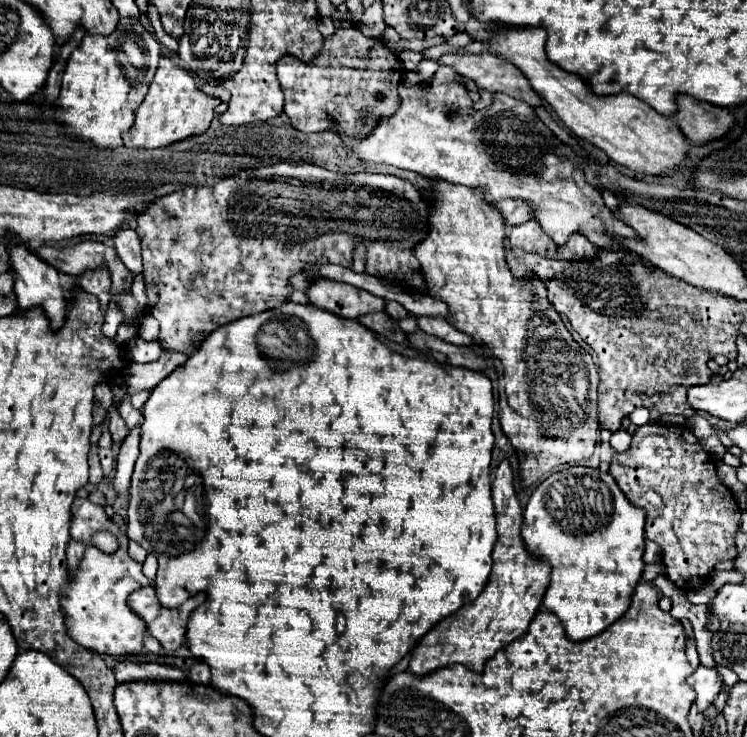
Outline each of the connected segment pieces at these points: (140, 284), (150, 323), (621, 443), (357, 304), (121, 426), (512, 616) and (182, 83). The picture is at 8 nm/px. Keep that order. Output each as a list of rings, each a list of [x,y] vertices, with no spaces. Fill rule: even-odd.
[[[135,275],[133,285],[131,288],[132,294],[139,303],[142,310],[147,308],[147,295],[145,293],[145,283],[143,281],[143,275]]]
[[[151,313],[147,317],[143,317],[141,329],[139,329],[139,337],[145,339],[145,341],[157,341],[159,339],[159,323]]]
[[[619,429],[619,431],[615,431],[611,435],[611,441],[609,443],[611,443],[611,447],[615,451],[627,451],[629,449],[629,443],[631,443],[631,435],[625,429]]]
[[[331,279],[313,281],[313,285],[307,289],[307,295],[315,307],[345,319],[357,319],[361,315],[385,309],[385,301],[381,297]]]
[[[111,407],[107,413],[109,413],[109,429],[111,429],[111,435],[113,435],[113,443],[115,443],[115,445],[121,445],[121,441],[123,441],[123,439],[127,437],[127,433],[129,433],[129,429],[125,427],[125,421],[121,419],[117,407]]]
[[[501,461],[501,465],[497,467],[495,479],[491,483],[491,497],[493,497],[495,517],[497,517],[497,543],[493,549],[491,579],[483,589],[483,593],[473,603],[445,617],[419,641],[419,645],[413,649],[409,669],[407,669],[415,677],[429,675],[437,669],[455,663],[461,663],[471,671],[483,671],[487,659],[491,659],[499,649],[507,647],[513,639],[521,637],[527,631],[533,615],[541,607],[543,595],[549,585],[551,569],[547,567],[545,561],[533,559],[525,551],[521,529],[519,529],[523,519],[523,509],[513,489],[513,473],[509,461]]]
[[[161,57],[149,93],[135,113],[135,123],[123,135],[123,145],[127,149],[159,149],[193,135],[201,135],[209,129],[219,103],[219,99],[209,97],[197,89],[189,71],[173,65],[169,57]]]

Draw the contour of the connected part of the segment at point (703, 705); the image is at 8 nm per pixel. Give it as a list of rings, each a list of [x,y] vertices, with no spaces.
[[[697,667],[697,671],[693,675],[689,675],[687,683],[697,693],[697,701],[695,703],[697,703],[699,711],[705,711],[715,701],[715,697],[719,695],[721,685],[723,685],[723,679],[721,679],[721,675],[715,669]]]

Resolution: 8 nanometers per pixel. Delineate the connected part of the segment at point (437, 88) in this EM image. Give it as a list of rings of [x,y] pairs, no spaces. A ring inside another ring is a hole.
[[[441,65],[437,75],[427,81],[427,89],[425,83],[413,87],[399,85],[401,107],[397,113],[381,119],[365,139],[343,137],[345,147],[363,161],[385,163],[415,171],[427,179],[443,179],[447,183],[483,189],[487,201],[521,199],[533,209],[533,219],[555,245],[565,245],[573,233],[579,233],[599,249],[627,251],[619,241],[637,239],[637,233],[605,207],[601,193],[585,183],[583,173],[577,171],[571,161],[561,161],[551,151],[545,153],[545,143],[549,147],[557,137],[535,115],[533,107],[525,101],[495,93],[493,105],[501,109],[503,129],[477,129],[473,125],[473,101],[465,85],[451,83],[459,75],[449,75],[449,69],[451,67]],[[449,109],[457,109],[457,117],[449,119]]]

